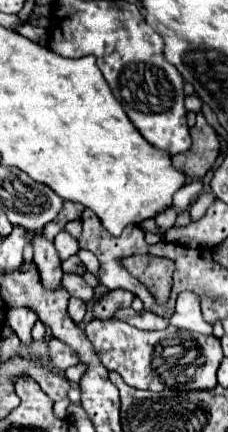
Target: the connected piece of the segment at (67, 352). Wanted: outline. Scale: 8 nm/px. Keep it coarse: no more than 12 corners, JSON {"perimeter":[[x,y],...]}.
{"perimeter":[[52,339],[50,359],[58,369],[80,363],[76,351]]}

